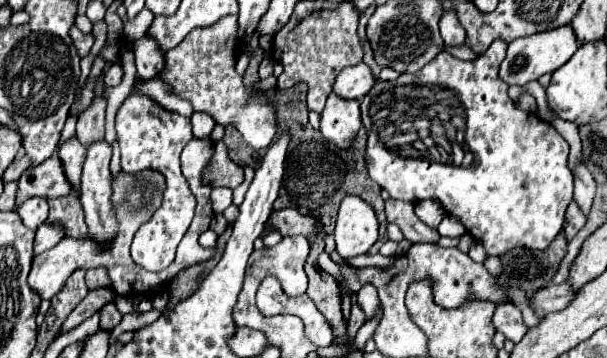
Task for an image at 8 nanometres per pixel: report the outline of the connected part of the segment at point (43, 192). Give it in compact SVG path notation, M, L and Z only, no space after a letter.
M59 156L47 158L47 162L41 162L39 166L27 168L19 178L19 190L17 190L17 204L31 198L31 196L45 196L45 198L57 198L75 192L71 182L65 176L63 162Z

